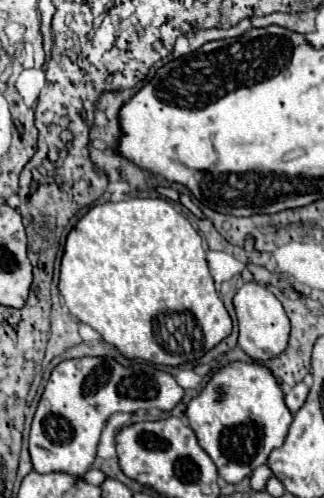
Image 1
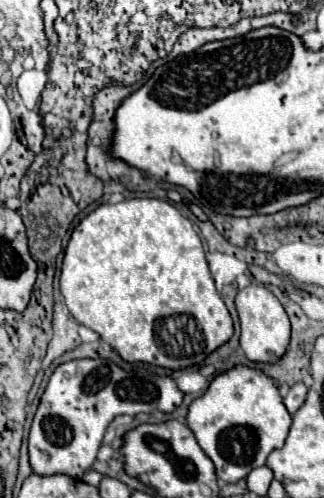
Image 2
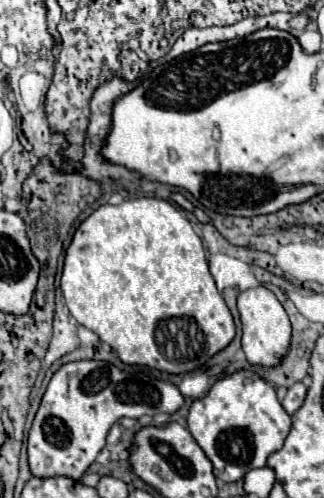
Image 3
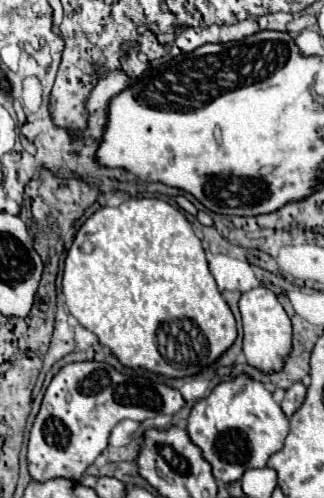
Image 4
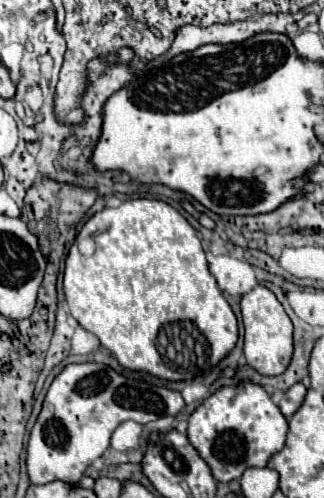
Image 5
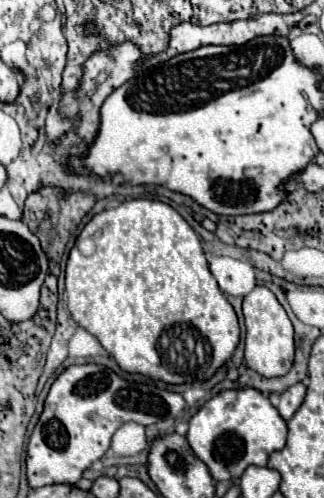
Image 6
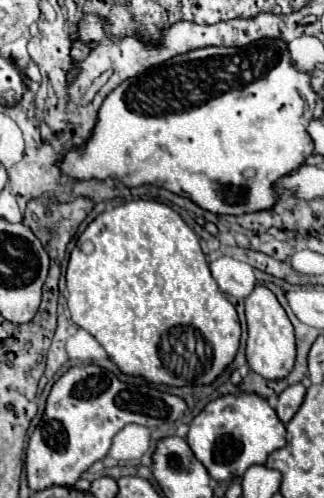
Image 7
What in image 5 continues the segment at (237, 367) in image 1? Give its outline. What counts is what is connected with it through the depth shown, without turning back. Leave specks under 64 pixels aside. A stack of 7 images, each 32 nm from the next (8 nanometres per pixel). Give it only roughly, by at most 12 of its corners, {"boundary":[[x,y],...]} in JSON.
{"boundary":[[224,386],[186,434],[218,482],[264,468],[288,422],[262,386]]}

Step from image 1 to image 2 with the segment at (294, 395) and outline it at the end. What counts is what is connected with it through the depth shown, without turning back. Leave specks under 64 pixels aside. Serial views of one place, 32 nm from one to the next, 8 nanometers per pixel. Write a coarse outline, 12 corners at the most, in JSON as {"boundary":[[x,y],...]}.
{"boundary":[[302,382],[290,388],[284,406],[290,414],[304,404],[308,388]]}

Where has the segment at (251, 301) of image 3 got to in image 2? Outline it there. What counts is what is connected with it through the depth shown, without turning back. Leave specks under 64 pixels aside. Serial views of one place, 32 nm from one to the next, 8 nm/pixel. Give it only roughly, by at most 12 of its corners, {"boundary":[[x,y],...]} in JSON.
{"boundary":[[264,286],[238,292],[240,348],[272,364],[288,348],[288,314]]}

